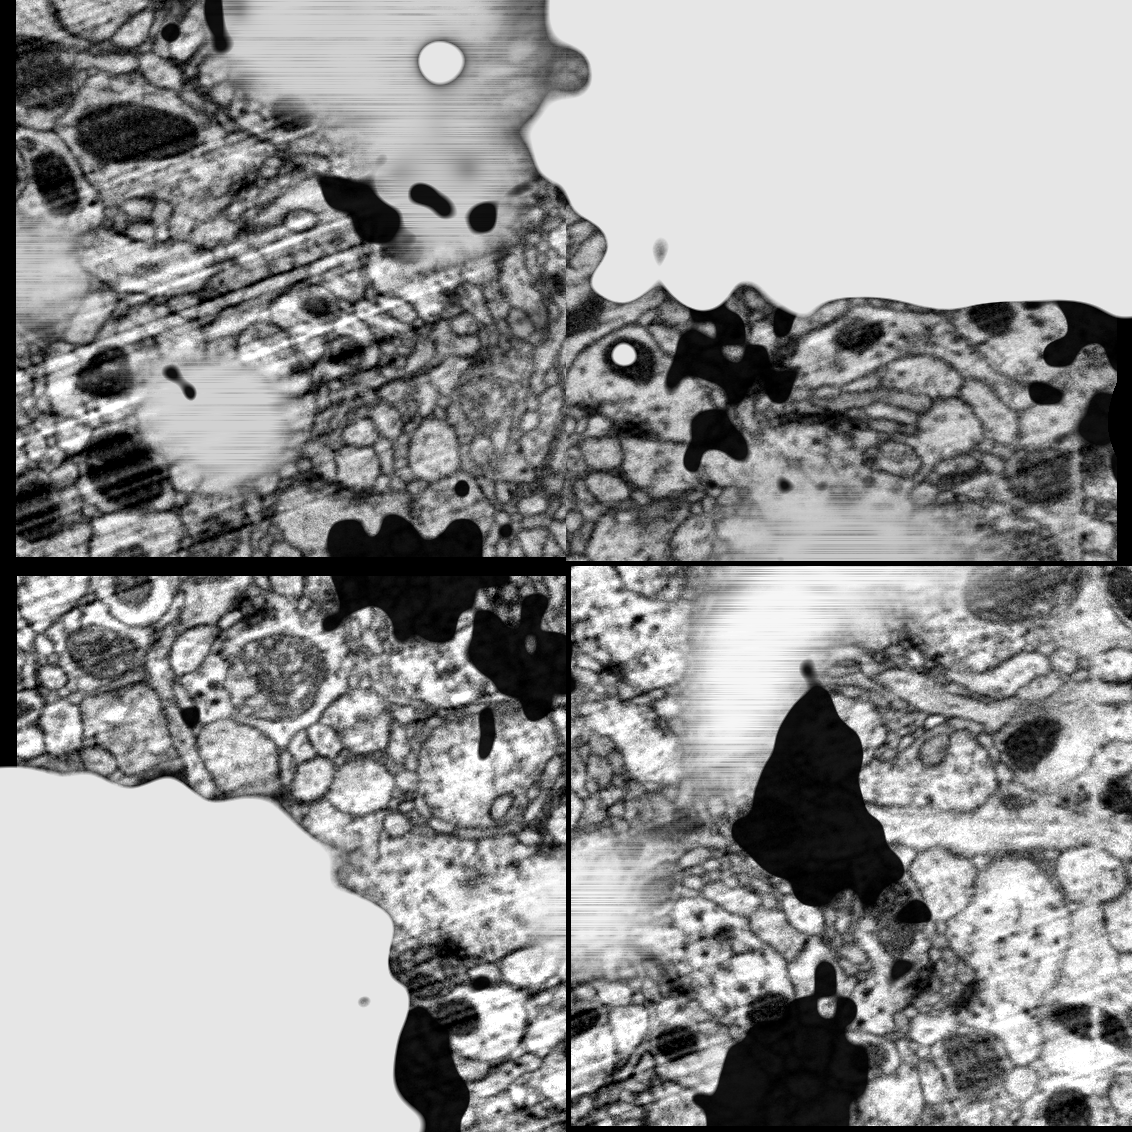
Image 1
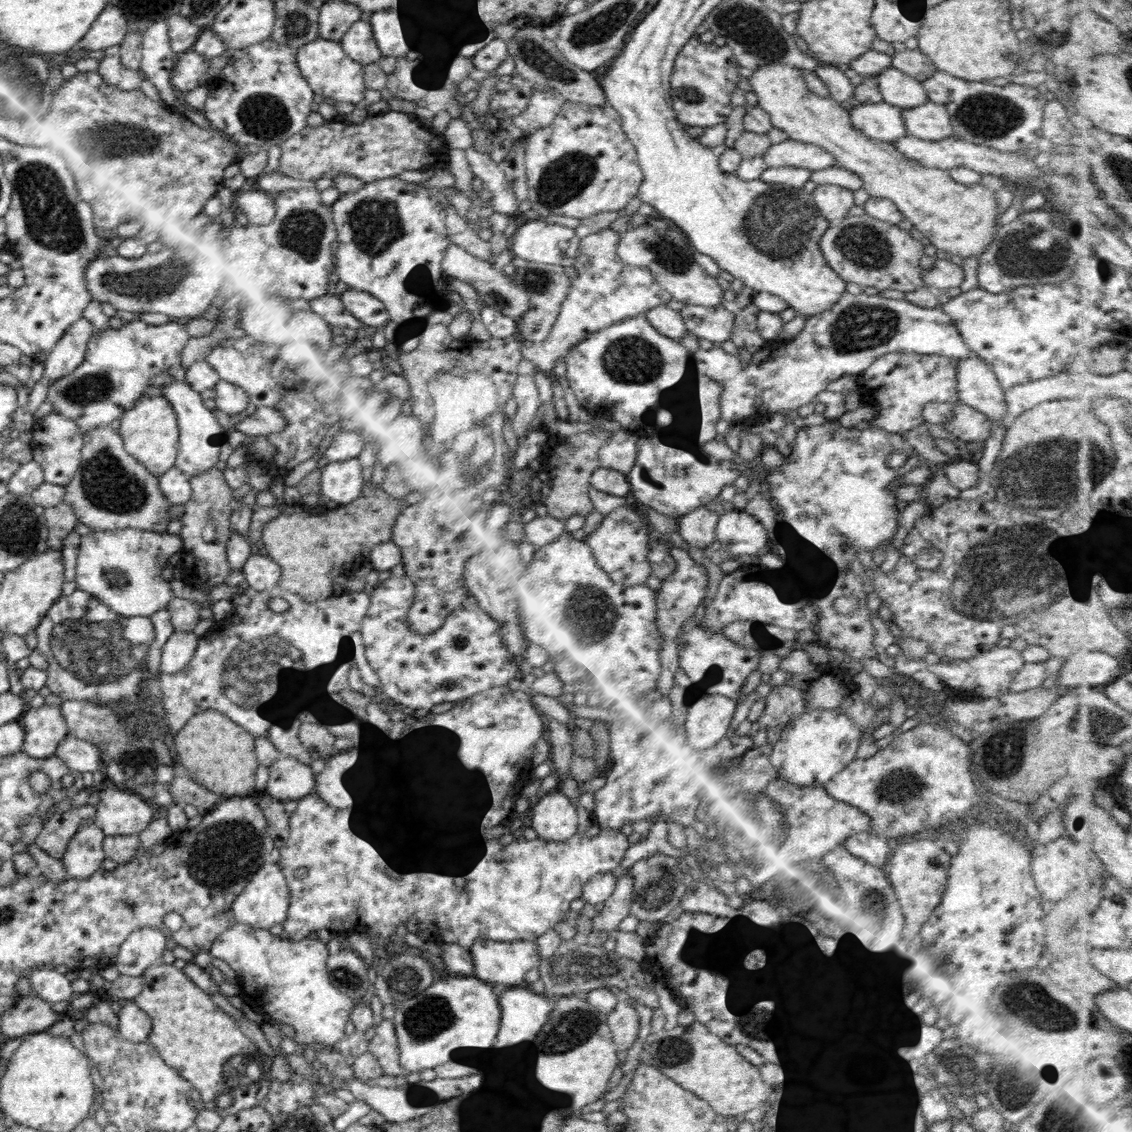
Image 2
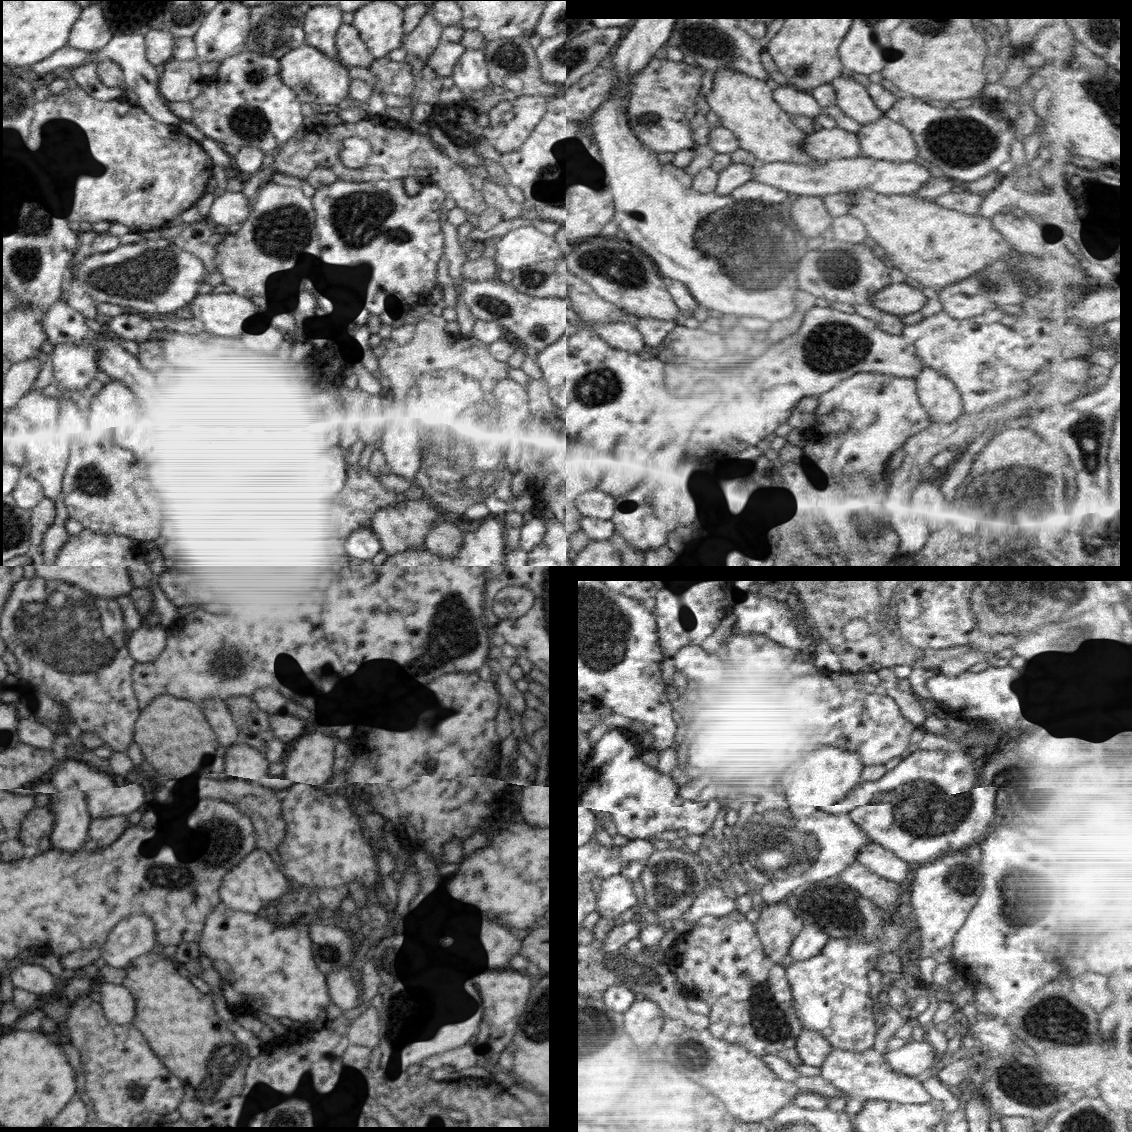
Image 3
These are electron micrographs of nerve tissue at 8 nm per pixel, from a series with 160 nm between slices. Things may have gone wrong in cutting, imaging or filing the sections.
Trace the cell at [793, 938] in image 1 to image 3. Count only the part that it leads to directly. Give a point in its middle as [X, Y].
[777, 928]

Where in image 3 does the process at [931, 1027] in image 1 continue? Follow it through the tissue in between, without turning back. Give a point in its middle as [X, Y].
[914, 1058]

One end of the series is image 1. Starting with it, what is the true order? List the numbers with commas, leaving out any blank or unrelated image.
1, 2, 3

